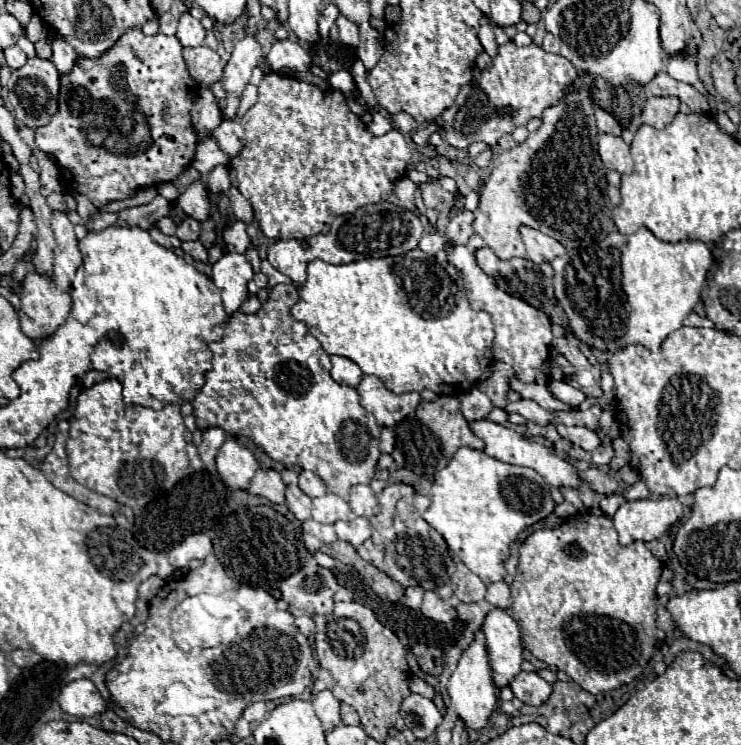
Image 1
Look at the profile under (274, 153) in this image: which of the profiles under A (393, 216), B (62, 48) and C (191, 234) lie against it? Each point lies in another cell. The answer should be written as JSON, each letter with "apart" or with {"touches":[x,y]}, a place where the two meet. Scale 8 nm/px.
{"A":{"touches":[331,223]},"B":"apart","C":"apart"}

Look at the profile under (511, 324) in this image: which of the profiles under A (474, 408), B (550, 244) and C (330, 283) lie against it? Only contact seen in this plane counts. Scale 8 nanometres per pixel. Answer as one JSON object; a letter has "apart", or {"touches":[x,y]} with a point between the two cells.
{"A":"apart","B":"apart","C":{"touches":[481,310]}}

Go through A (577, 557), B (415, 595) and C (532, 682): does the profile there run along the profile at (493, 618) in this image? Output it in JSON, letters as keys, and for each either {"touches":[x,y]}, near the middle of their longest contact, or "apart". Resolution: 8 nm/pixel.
{"A":{"touches":[519,628]},"B":"apart","C":{"touches":[514,676]}}

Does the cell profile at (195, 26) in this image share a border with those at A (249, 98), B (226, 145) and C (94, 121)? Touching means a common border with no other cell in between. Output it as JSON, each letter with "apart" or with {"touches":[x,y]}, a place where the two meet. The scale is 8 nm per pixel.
{"A":"apart","B":"apart","C":{"touches":[179,40]}}

